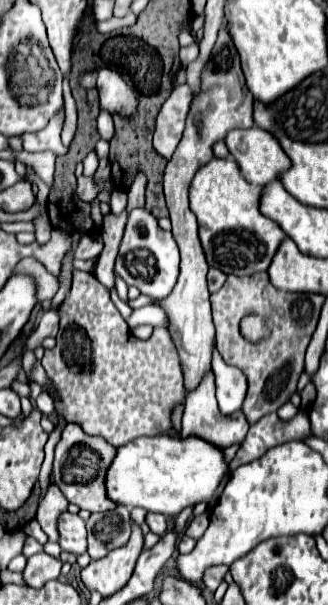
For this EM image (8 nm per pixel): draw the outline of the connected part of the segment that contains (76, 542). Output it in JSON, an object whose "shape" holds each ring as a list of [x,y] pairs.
{"shape":[[[69,511],[61,513],[57,521],[59,529],[59,545],[63,551],[81,555],[87,551],[87,529],[85,521],[79,515],[73,515]]]}

